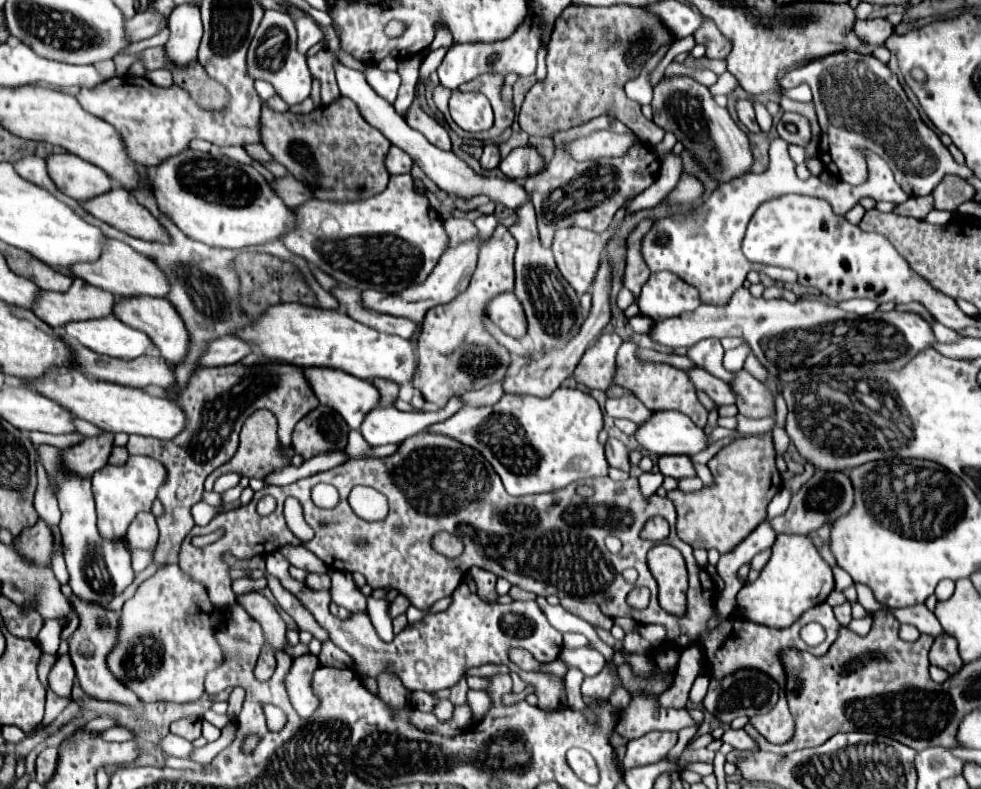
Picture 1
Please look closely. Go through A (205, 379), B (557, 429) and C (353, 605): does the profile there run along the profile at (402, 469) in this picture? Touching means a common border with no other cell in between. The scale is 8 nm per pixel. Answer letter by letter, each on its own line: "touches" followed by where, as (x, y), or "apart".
A: touches (182, 542)
B: touches (500, 476)
C: touches (339, 570)

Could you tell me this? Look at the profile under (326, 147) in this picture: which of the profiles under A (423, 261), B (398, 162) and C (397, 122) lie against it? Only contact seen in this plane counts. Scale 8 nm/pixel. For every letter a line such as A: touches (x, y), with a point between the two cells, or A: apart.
A: touches (355, 199)
B: touches (384, 161)
C: touches (366, 118)

